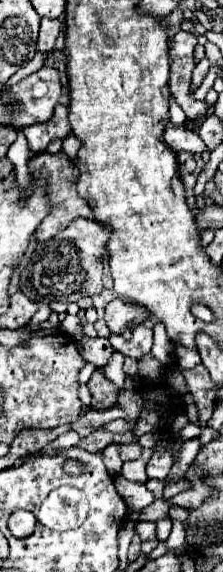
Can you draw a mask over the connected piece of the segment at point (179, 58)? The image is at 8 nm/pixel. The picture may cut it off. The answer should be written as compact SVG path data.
M179 31L169 39L169 59L171 59L171 95L181 105L189 119L201 119L207 115L207 101L197 101L191 91L191 71L195 67L193 49L197 37L187 31Z

